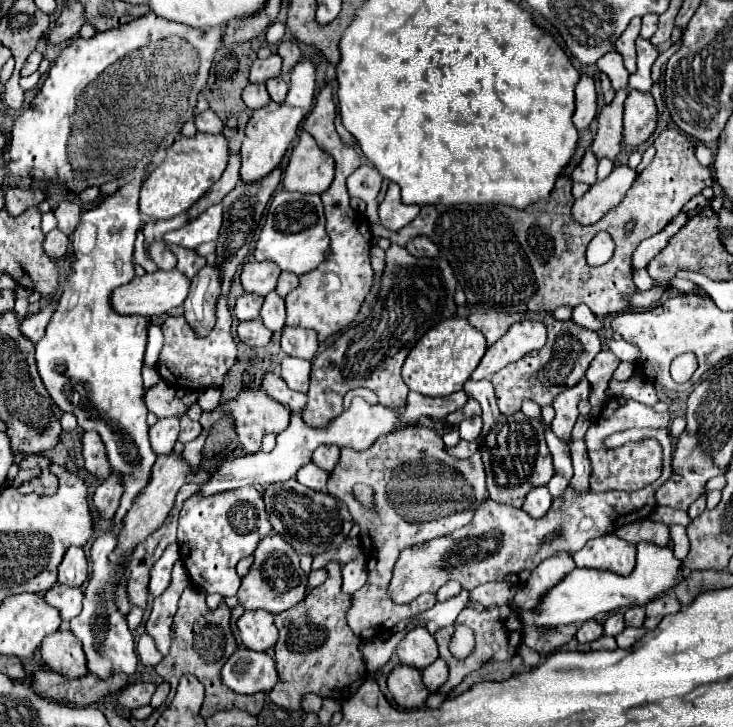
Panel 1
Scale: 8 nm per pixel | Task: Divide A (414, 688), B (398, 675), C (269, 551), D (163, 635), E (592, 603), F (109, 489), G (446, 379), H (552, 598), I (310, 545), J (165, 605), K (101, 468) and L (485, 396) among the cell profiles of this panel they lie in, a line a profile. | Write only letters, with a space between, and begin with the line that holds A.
A B
C
D J
E H
F
G
I
K
L

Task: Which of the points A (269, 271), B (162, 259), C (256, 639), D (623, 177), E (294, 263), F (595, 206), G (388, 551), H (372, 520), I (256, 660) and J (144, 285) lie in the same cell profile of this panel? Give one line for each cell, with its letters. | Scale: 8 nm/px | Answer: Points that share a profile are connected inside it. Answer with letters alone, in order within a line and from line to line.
A
B
C
D F
E
G H
I
J

